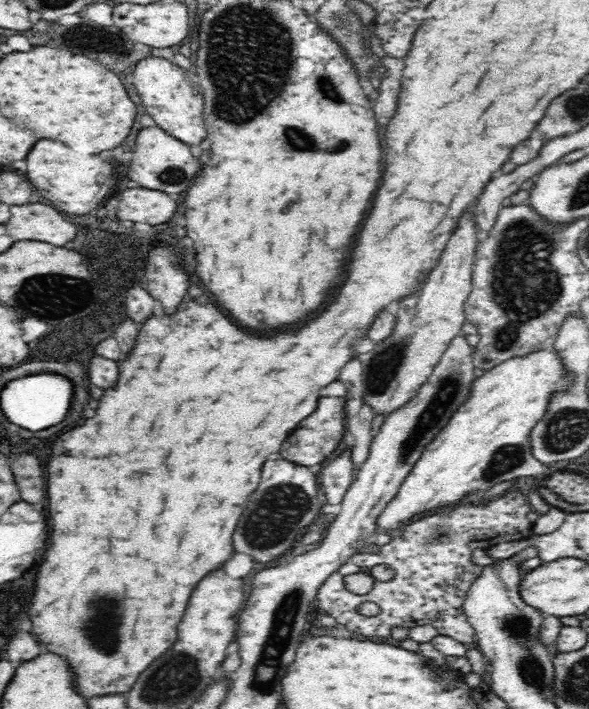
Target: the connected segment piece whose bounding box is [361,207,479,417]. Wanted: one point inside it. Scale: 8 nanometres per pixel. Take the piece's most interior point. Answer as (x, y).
(426, 322)

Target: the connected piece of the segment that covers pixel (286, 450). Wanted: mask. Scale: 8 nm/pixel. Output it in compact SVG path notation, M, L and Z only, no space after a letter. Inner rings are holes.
M322 396L318 402L318 410L306 418L300 428L292 432L292 436L284 442L277 457L288 459L298 465L312 466L322 464L332 456L332 452L340 446L344 437L345 402L349 396Z

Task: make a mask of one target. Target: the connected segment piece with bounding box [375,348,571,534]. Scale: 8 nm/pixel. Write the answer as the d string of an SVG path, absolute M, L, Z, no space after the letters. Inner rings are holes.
M552 348L508 359L477 377L472 383L468 398L460 404L444 428L428 441L396 494L377 516L376 534L398 530L402 524L410 523L416 516L424 516L426 512L436 512L440 508L460 504L466 496L480 492L479 496L496 484L514 481L521 476L535 476L538 480L546 478L550 474L550 468L532 456L528 433L542 418L551 394L565 387L570 381L569 376L563 374L559 354Z

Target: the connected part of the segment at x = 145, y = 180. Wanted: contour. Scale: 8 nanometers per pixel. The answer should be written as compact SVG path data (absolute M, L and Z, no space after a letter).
M156 123L138 130L136 150L128 164L128 176L138 184L142 184L142 187L164 191L167 194L178 194L190 186L190 180L198 174L198 170L200 170L200 164L192 156L190 145L168 134Z

